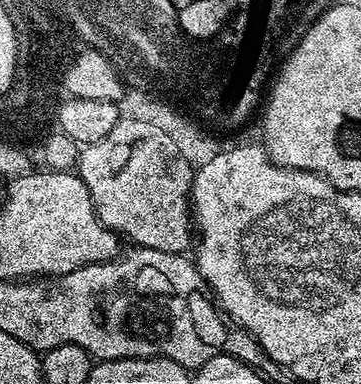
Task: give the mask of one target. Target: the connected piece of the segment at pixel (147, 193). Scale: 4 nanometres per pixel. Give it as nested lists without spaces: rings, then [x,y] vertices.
[[[120,118],[113,132],[100,142],[88,142],[80,149],[77,173],[89,188],[96,216],[116,234],[127,238],[136,247],[153,248],[157,252],[186,255],[193,246],[193,211],[191,208],[191,179],[193,166],[183,155],[184,147],[174,137],[155,124]]]

